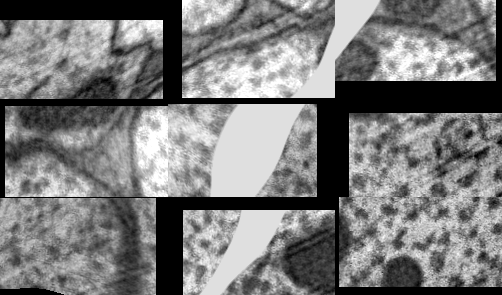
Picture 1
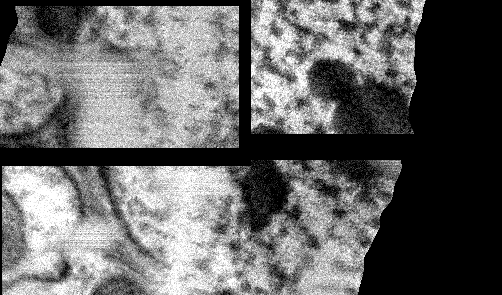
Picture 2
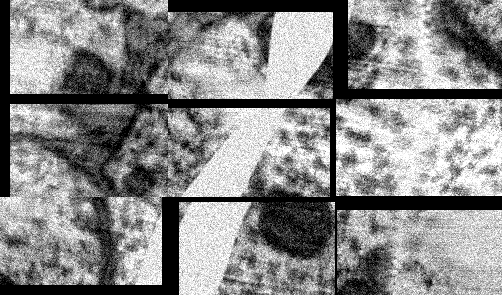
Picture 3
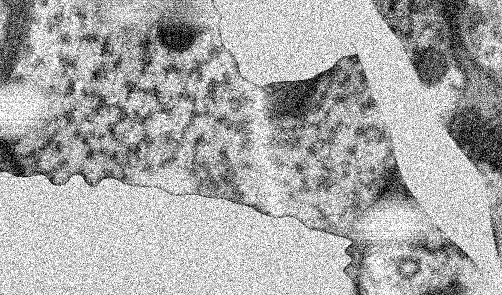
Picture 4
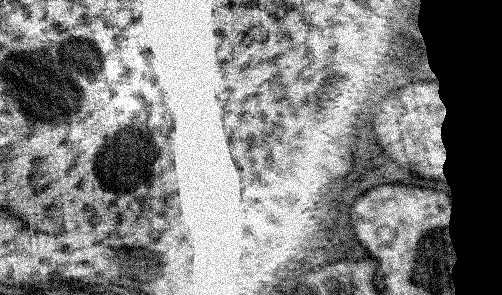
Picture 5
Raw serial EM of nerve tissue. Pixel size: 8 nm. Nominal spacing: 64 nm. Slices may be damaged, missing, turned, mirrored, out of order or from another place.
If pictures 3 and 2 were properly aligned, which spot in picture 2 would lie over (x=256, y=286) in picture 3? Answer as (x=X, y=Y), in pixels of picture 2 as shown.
(x=297, y=250)

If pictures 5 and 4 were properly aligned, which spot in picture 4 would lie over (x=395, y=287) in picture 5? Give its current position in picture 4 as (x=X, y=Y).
(x=461, y=270)

